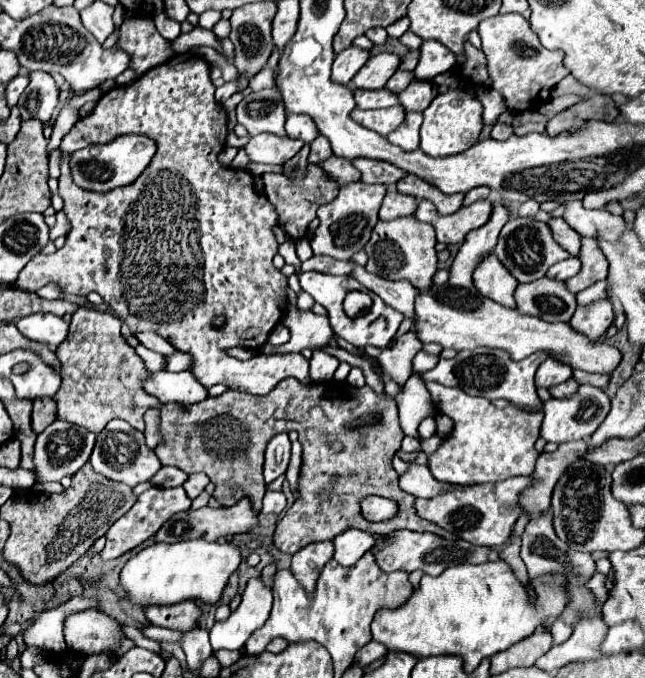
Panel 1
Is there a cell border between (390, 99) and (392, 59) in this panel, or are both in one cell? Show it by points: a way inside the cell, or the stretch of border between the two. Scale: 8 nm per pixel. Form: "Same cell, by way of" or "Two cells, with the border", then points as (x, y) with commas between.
Two cells, with the border (353, 88), (379, 90), (380, 88), (386, 87)

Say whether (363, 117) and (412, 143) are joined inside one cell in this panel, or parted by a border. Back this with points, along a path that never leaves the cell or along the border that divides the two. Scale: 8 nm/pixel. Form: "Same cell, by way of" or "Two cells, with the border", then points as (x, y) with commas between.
Two cells, with the border (387, 137), (396, 128), (398, 128), (398, 126), (402, 125), (402, 122), (404, 122), (404, 118), (406, 117), (407, 113)

